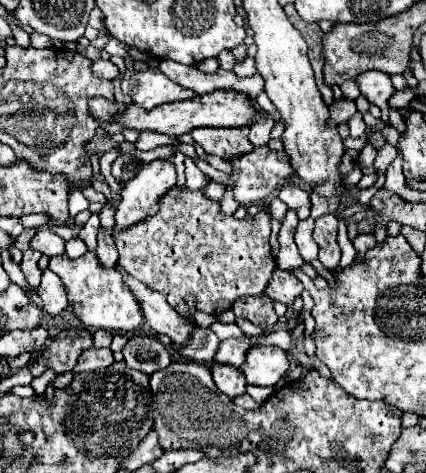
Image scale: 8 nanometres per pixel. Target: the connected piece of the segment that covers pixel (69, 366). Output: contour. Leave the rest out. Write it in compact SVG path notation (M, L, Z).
M78 329L78 335L72 337L60 335L50 343L48 349L42 351L34 365L30 365L30 373L34 377L40 377L46 369L52 369L56 375L72 371L80 353L88 347L92 347L92 335L86 329Z

